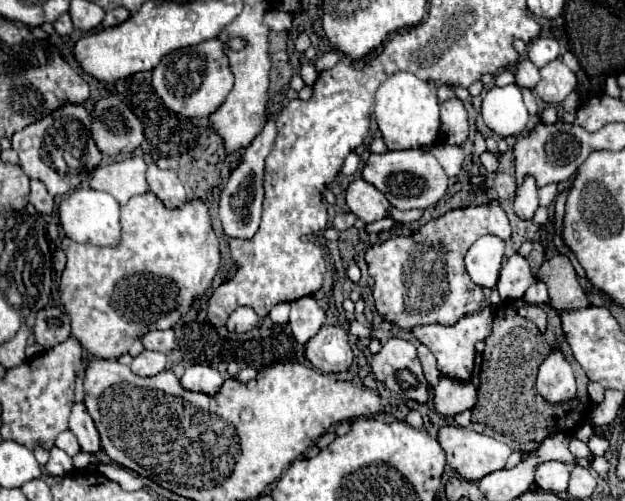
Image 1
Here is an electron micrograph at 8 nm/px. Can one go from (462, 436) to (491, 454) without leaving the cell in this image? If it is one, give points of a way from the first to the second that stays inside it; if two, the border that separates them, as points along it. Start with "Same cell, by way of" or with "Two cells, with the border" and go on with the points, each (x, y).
Same cell, by way of (478, 447)

